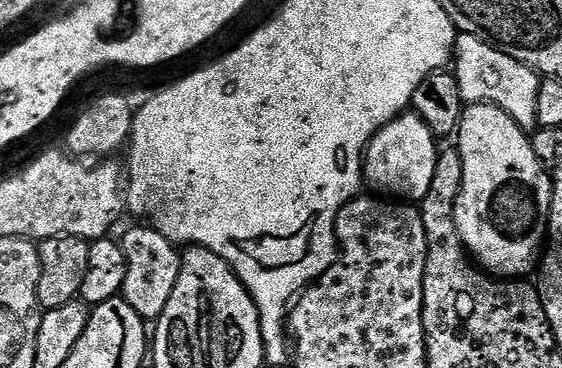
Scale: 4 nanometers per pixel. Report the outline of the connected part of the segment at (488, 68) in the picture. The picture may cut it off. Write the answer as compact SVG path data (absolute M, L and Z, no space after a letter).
M459 33L454 39L452 73L460 84L463 103L488 102L508 112L522 130L533 132L539 129L536 104L540 75L531 66L525 66L520 60L476 36Z

